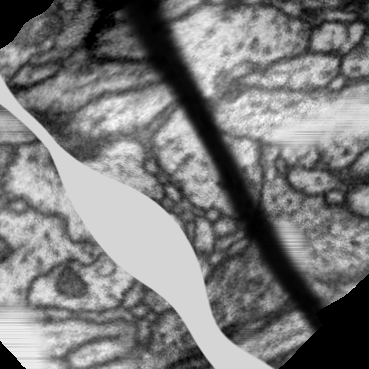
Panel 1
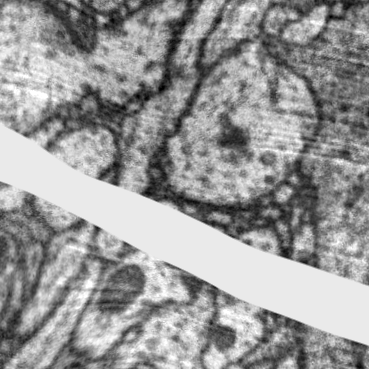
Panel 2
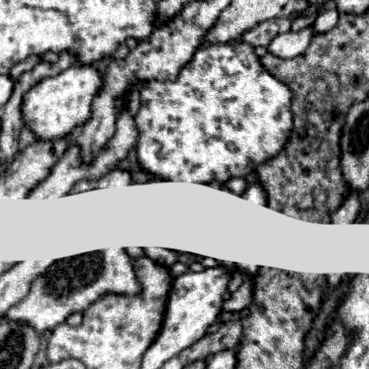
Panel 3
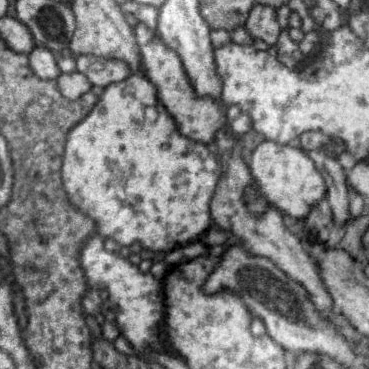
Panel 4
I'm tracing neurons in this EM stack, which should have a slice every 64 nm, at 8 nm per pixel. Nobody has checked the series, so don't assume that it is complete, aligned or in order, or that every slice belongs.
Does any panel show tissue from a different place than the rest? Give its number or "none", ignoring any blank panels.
none

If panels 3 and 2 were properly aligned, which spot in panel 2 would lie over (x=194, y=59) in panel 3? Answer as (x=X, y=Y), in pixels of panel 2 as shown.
(x=208, y=75)

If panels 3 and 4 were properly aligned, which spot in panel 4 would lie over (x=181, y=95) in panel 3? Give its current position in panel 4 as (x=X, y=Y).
(x=174, y=156)

